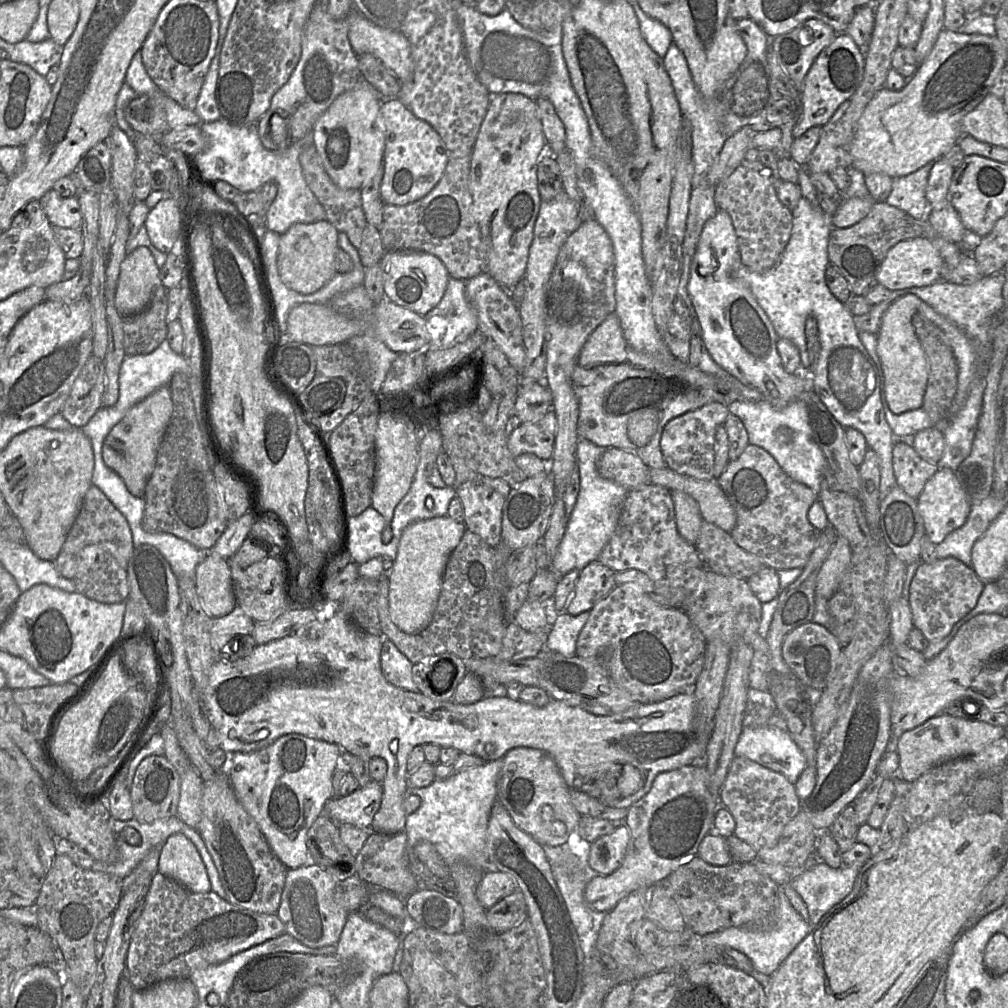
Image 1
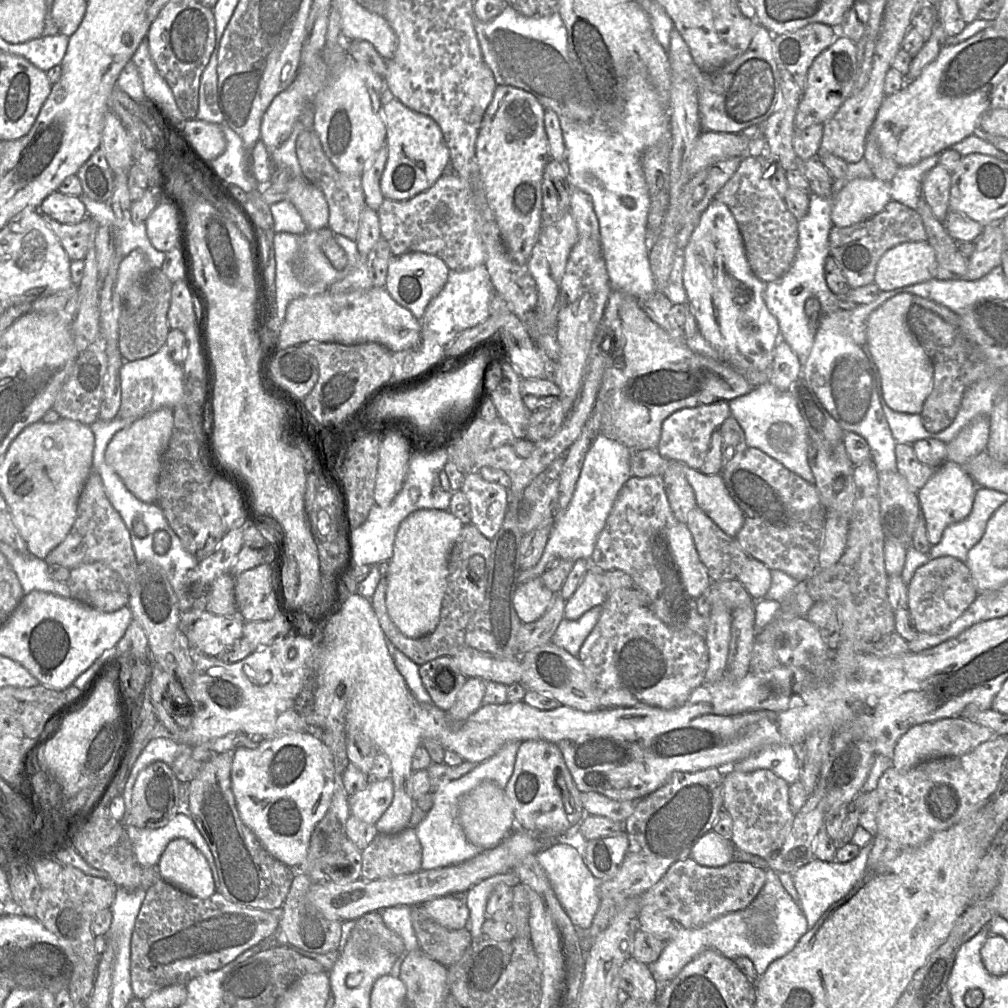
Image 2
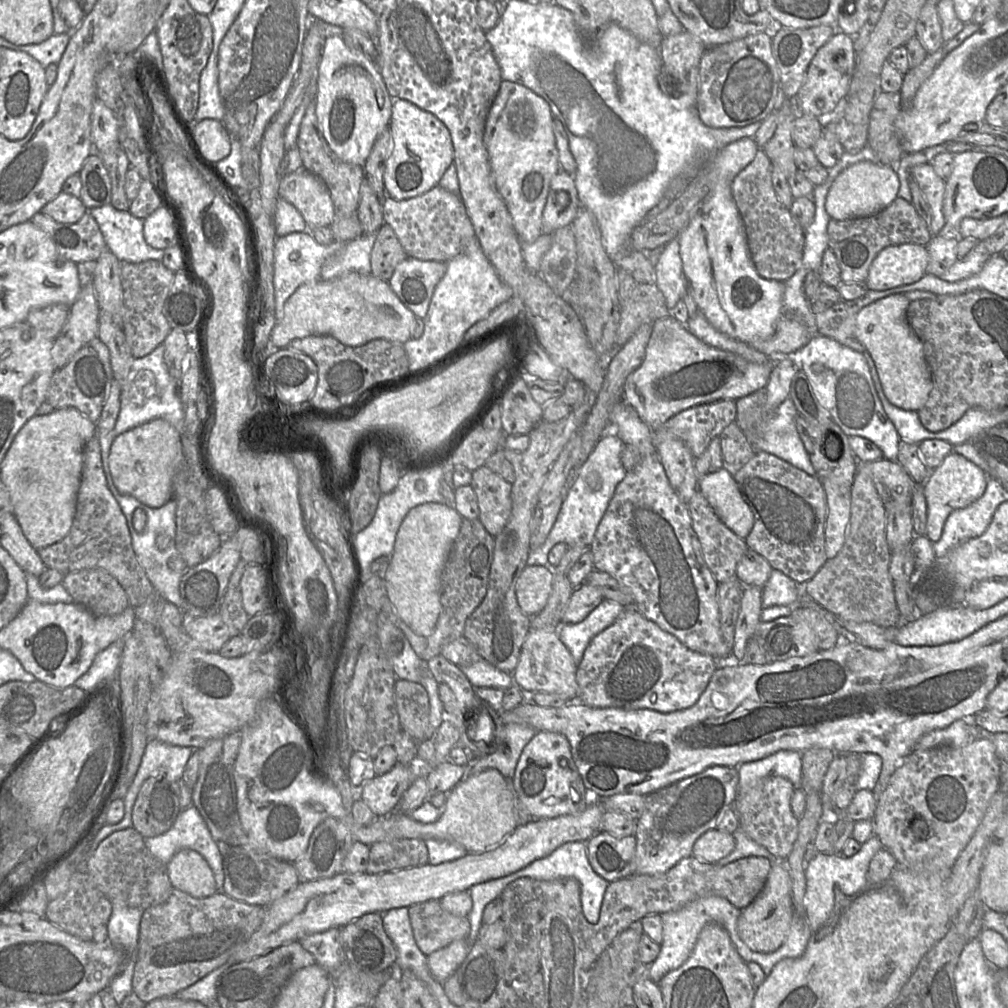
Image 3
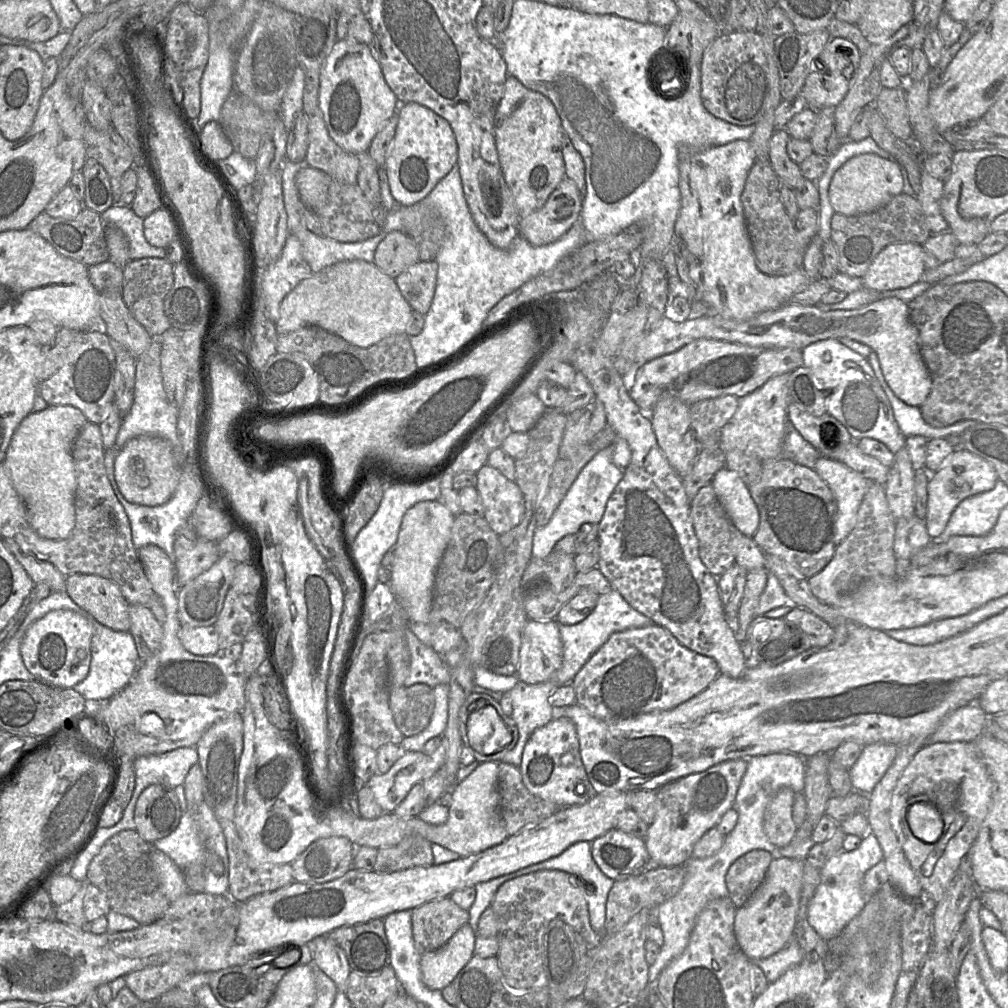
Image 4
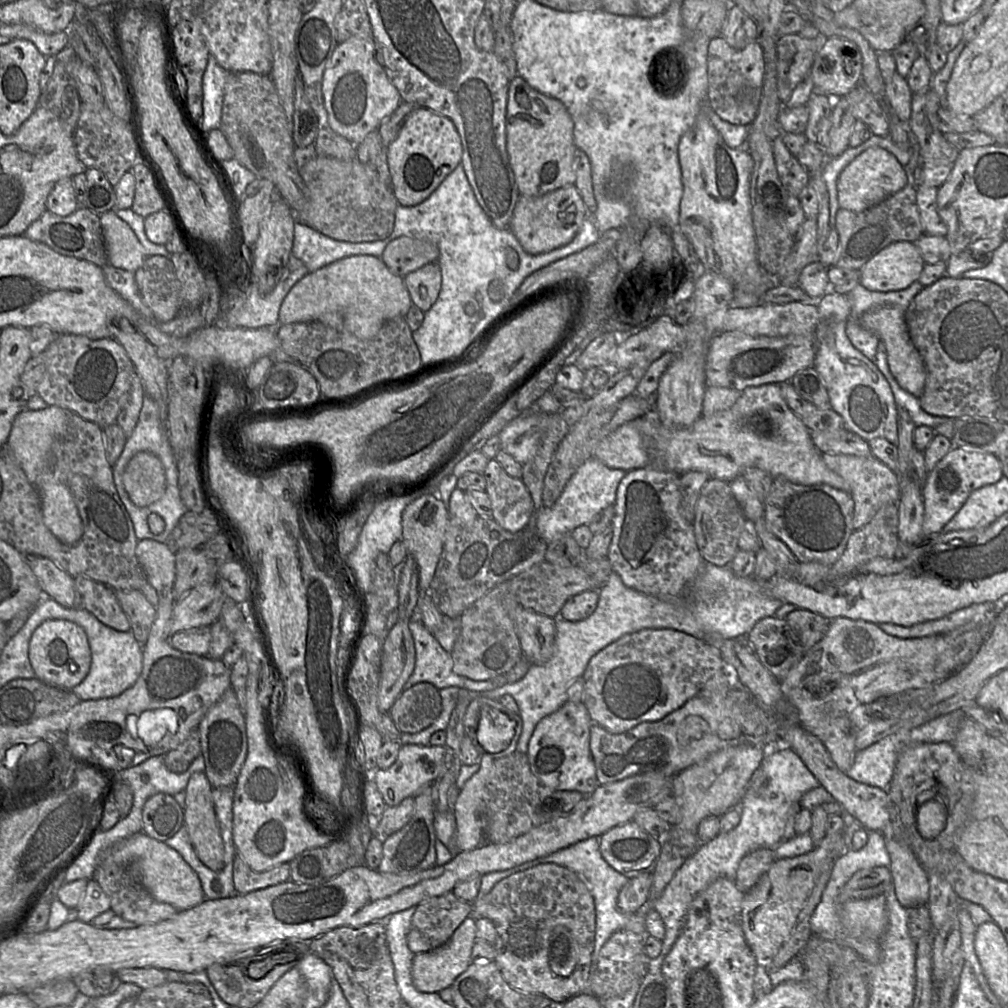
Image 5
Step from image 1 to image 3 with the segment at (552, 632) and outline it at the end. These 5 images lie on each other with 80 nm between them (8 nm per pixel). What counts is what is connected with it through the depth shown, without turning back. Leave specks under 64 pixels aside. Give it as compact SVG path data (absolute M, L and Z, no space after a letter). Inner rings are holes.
M604 599L583 621L576 624L560 624L558 636L577 665L582 661L591 640L611 626L625 609L616 601Z

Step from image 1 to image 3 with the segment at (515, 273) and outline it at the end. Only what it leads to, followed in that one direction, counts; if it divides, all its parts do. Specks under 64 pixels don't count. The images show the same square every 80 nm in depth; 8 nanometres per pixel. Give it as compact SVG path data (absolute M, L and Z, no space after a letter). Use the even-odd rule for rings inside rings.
M502 80L489 110L484 144L497 191L503 198L521 244L531 244L542 234L542 213L549 186L561 169L549 104L521 84Z

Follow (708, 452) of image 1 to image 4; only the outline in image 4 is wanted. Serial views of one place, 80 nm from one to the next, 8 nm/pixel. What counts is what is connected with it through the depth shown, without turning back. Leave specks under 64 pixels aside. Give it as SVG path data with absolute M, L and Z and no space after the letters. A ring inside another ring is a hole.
M724 395L701 400L690 406L691 427L700 447L705 440L720 430L736 413L740 399Z

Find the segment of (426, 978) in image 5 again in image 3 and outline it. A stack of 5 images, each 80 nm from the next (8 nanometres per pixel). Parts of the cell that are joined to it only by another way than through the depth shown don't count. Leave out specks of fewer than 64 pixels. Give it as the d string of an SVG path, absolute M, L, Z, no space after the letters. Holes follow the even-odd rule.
M469 939L455 940L428 955L427 966L433 978L443 984L463 964L470 946Z

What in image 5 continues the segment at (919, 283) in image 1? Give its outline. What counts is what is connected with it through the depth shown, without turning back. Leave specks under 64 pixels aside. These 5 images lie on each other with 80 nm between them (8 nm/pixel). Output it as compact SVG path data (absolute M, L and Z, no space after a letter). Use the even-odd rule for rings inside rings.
M893 242L861 267L859 283L870 291L903 290L918 281L924 263L913 242Z

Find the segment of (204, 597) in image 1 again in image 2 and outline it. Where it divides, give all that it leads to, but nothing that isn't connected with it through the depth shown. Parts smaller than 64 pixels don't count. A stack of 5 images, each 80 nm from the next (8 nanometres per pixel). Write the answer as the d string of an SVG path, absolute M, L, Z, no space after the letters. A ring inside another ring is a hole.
M230 572L220 575L213 582L205 610L215 615L233 615L238 612L234 578Z

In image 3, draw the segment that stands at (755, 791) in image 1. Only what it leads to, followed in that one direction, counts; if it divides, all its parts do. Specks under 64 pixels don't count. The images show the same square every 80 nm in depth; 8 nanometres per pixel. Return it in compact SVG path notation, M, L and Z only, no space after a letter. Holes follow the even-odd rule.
M781 776L760 778L751 786L737 789L732 808L736 811L740 828L771 854L786 859L797 836L798 819L791 810L791 796L794 786Z

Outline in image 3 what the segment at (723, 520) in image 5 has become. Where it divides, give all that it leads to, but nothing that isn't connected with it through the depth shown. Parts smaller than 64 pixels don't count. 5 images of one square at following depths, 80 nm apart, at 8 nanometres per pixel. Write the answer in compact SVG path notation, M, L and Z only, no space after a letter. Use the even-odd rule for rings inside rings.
M699 490L691 497L688 508L702 557L716 582L720 584L736 577L737 565L747 549L744 539L739 538L721 521Z

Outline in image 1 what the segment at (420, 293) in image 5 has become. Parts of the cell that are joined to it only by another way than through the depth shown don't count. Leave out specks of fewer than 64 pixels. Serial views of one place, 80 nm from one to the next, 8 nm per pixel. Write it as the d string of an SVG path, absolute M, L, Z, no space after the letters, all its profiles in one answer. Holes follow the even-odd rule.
M420 250L386 251L380 264L385 296L424 317L440 302L450 279L447 268L438 257Z

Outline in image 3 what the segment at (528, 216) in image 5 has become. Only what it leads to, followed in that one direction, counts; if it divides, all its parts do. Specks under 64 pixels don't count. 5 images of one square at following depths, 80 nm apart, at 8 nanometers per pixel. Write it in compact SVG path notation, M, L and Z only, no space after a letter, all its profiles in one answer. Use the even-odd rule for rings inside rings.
M560 169L550 182L542 213L542 234L571 226L579 206L573 175Z

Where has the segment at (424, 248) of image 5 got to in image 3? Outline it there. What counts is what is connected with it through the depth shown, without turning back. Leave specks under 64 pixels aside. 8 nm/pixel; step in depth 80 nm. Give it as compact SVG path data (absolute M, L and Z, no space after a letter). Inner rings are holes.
M383 224L376 233L376 241L371 252L371 274L389 281L397 265L407 257L392 227Z

